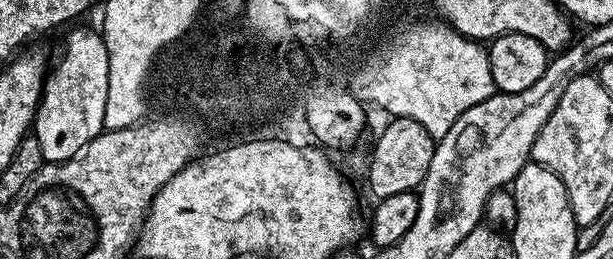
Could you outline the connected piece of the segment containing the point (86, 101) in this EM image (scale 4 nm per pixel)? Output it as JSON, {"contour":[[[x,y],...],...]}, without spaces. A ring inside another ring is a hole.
{"contour":[[[72,27],[71,33],[67,36],[67,41],[63,44],[63,53],[59,56],[59,61],[54,61],[53,67],[48,71],[46,81],[43,85],[43,95],[39,101],[39,110],[35,114],[35,123],[33,125],[33,135],[40,142],[41,154],[44,155],[47,162],[58,162],[60,160],[73,160],[76,159],[86,148],[89,142],[93,142],[99,133],[104,131],[103,119],[105,118],[105,98],[107,97],[107,91],[109,90],[109,54],[107,53],[107,47],[103,41],[102,35],[98,31],[95,32],[91,28],[75,28]]]}

